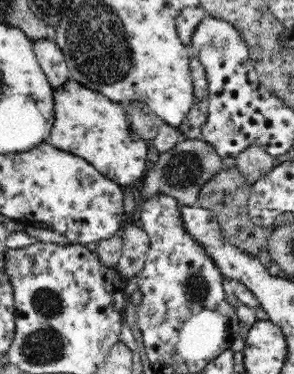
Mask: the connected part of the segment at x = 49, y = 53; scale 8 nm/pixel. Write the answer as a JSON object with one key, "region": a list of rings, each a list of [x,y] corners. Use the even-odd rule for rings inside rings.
{"region":[[[51,37],[34,41],[33,51],[48,82],[54,90],[70,80],[69,68],[67,67],[62,49]]]}

